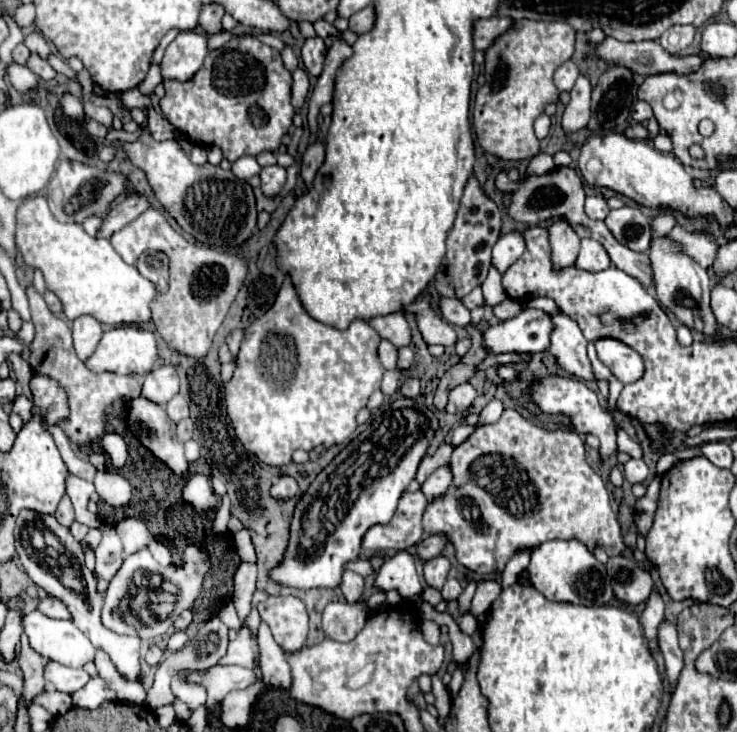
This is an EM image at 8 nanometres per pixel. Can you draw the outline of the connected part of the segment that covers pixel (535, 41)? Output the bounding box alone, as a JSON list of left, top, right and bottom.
[473,21,575,161]

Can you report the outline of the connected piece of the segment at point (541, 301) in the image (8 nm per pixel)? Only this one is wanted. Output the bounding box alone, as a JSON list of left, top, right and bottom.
[523,297,559,313]

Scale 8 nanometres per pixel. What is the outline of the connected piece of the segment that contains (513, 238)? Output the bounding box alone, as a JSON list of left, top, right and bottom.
[493,231,525,275]

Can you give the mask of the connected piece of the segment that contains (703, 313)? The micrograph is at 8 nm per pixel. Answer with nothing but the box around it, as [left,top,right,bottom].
[649,235,717,335]

